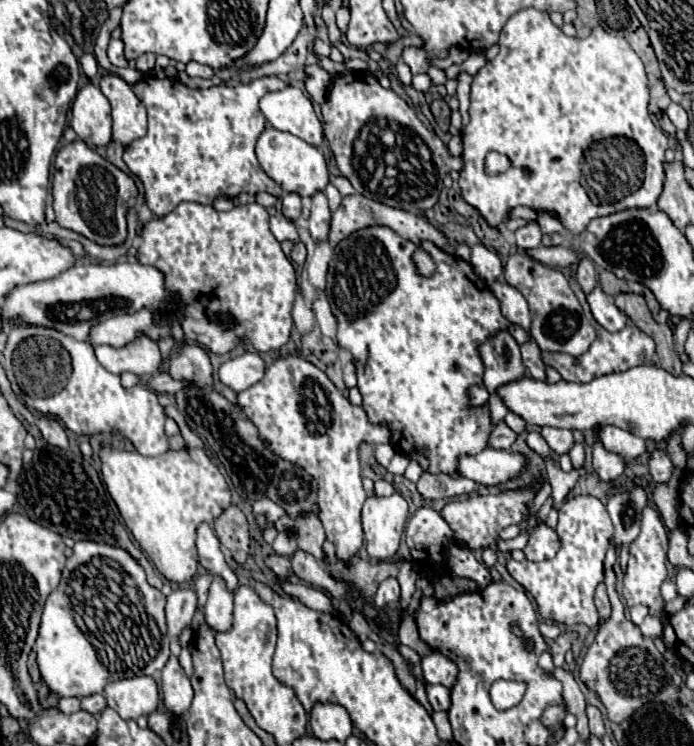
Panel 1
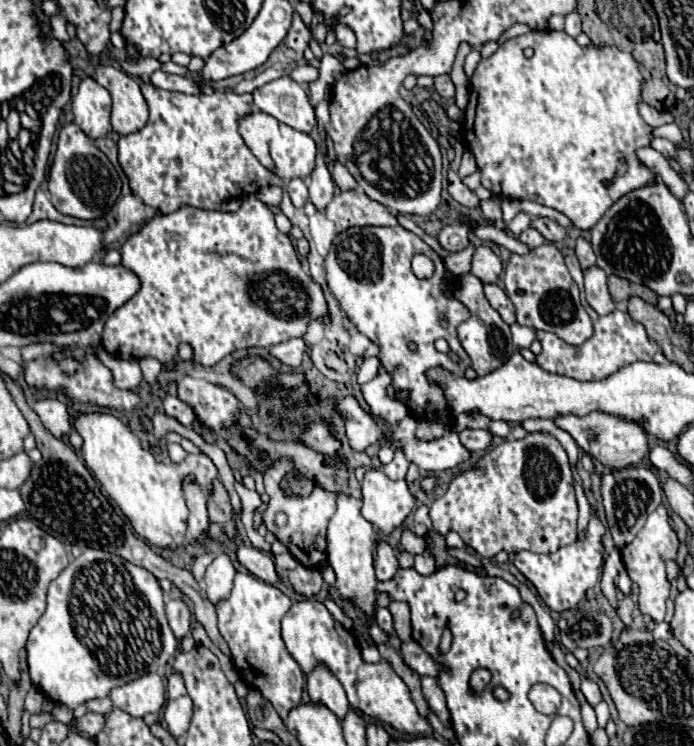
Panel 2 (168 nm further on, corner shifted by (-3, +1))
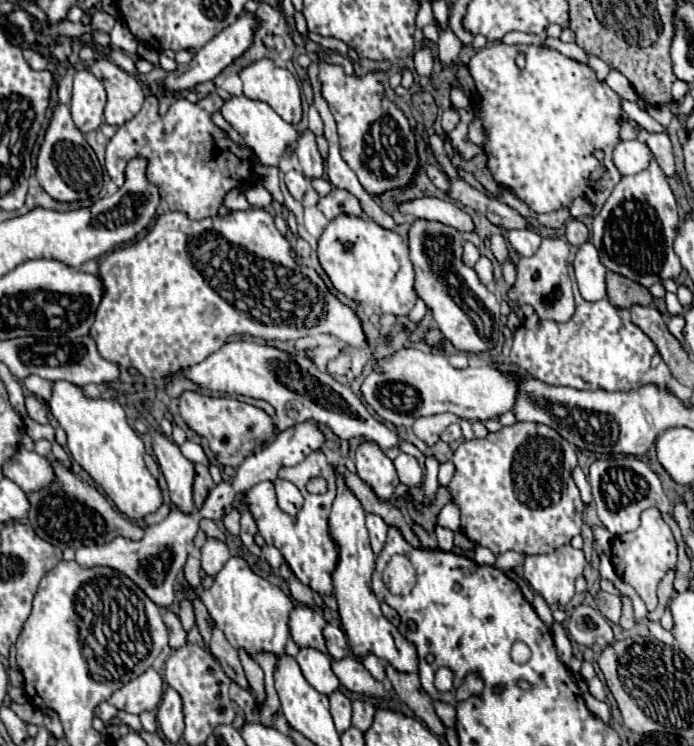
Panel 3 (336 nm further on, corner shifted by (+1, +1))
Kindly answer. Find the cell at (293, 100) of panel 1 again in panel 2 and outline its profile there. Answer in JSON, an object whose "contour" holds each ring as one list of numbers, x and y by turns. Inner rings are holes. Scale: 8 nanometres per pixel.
{"contour":[[291,78,273,80,253,90,255,106,279,122,309,134,317,126,315,108,301,84]]}

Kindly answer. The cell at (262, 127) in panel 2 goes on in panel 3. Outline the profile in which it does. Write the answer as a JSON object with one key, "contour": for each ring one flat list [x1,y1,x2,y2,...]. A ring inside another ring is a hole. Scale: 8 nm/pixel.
{"contour":[[243,94,241,96,231,96,229,100,225,100,225,104,221,106,219,112,243,136,243,140,255,152,255,156,259,158,261,164,277,166,281,156,287,154,289,150,293,150,293,146,297,142,295,128,289,122,285,122,267,102,251,100,247,96,243,96]]}

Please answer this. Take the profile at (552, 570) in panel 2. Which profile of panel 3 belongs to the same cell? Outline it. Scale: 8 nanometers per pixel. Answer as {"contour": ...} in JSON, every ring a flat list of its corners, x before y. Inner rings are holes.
{"contour":[[569,544,563,546,563,548,557,548,551,554,545,554,545,556,527,556,525,564,523,564,525,578,529,580,533,590,539,592,545,598,547,606,565,606,573,598,573,594,575,594,575,578,579,574,583,574,583,568,585,568,583,550,575,550]]}

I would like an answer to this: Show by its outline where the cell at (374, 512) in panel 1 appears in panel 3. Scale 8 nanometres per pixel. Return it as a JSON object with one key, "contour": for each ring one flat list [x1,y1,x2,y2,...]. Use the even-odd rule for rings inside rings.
{"contour":[[361,442,355,450,357,476,367,482,381,500,391,500,395,486,399,484,393,460,375,442]]}

